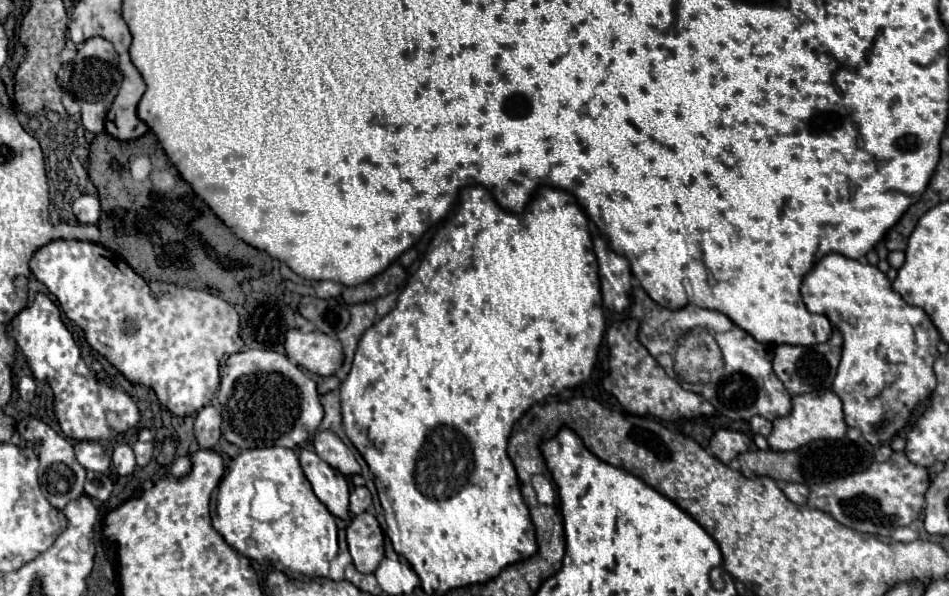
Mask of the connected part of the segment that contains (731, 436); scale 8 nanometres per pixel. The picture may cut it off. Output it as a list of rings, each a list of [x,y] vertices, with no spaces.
[[[719,429],[713,437],[711,437],[711,453],[723,461],[729,463],[731,459],[735,459],[739,453],[747,451],[751,439],[745,433],[739,431],[729,431],[729,429]]]

